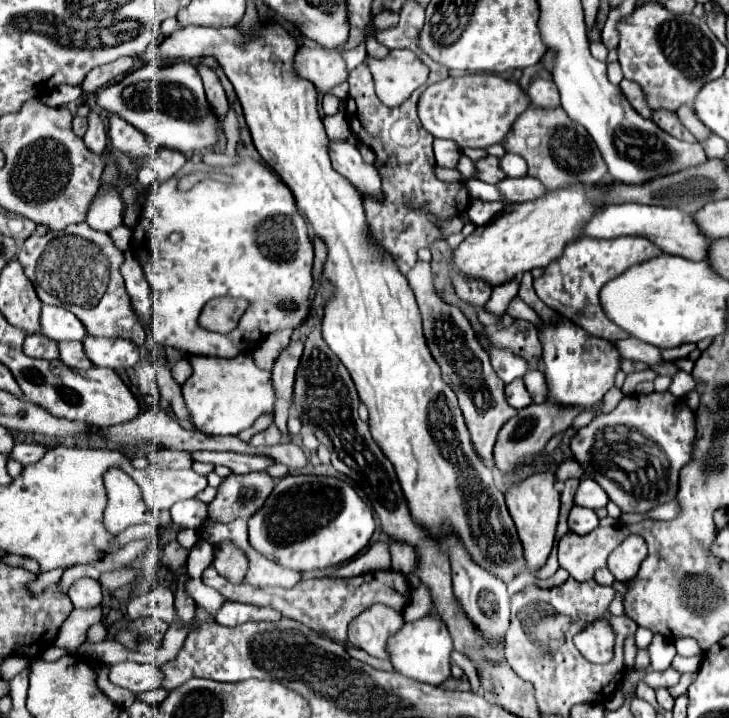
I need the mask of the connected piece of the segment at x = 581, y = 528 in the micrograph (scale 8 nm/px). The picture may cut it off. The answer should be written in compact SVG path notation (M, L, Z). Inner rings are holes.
M573 506L569 512L569 528L575 534L587 534L593 528L597 528L599 518L591 508L581 508L581 506Z

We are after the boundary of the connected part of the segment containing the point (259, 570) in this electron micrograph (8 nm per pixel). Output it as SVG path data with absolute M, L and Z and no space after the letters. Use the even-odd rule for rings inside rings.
M249 556L247 570L255 570L255 584L281 584L285 588L291 588L301 580L301 574L291 572L287 568L281 568L275 562L267 560L265 556Z

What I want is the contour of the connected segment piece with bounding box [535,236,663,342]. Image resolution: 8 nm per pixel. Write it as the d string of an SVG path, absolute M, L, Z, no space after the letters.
M625 236L625 238L613 238L613 240L599 240L599 238L577 238L571 240L563 254L553 260L545 270L543 276L535 280L535 292L537 296L559 314L565 314L575 324L583 326L593 336L617 342L619 338L627 338L627 332L623 332L619 326L615 326L603 312L599 304L599 290L609 282L609 278L617 278L627 268L641 264L649 258L655 258L663 254L655 244L639 236Z

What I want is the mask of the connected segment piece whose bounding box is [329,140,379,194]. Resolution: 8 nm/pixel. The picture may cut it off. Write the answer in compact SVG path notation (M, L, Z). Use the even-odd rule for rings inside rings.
M329 140L329 156L333 168L343 174L355 188L363 194L379 192L379 176L375 174L371 164L361 160L359 150L349 140Z

